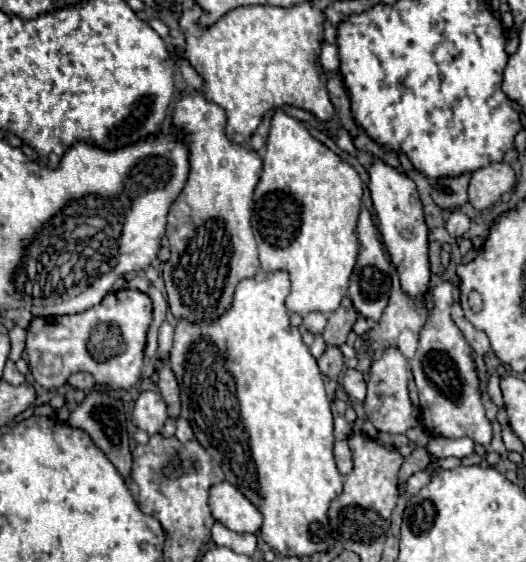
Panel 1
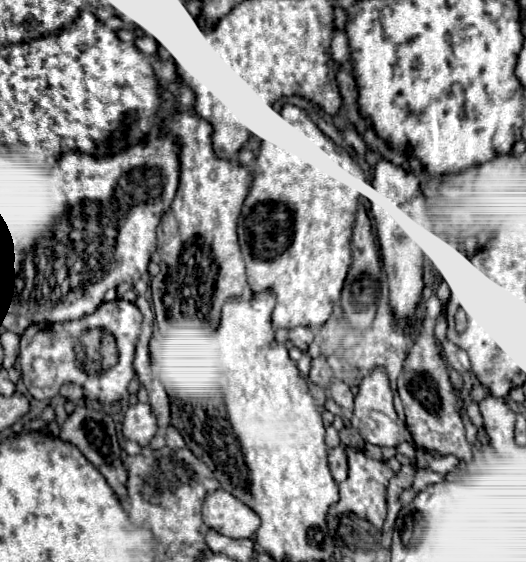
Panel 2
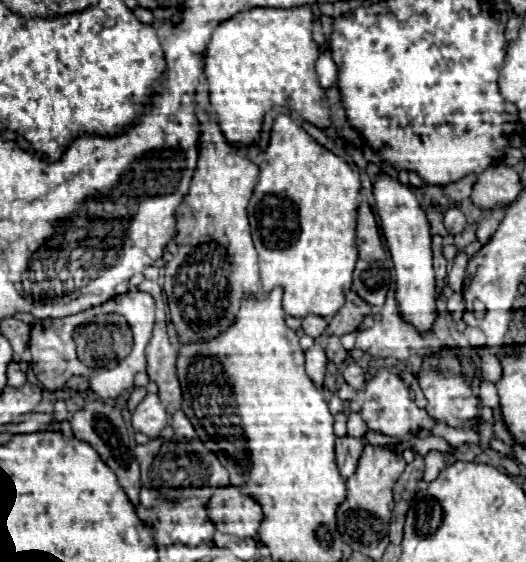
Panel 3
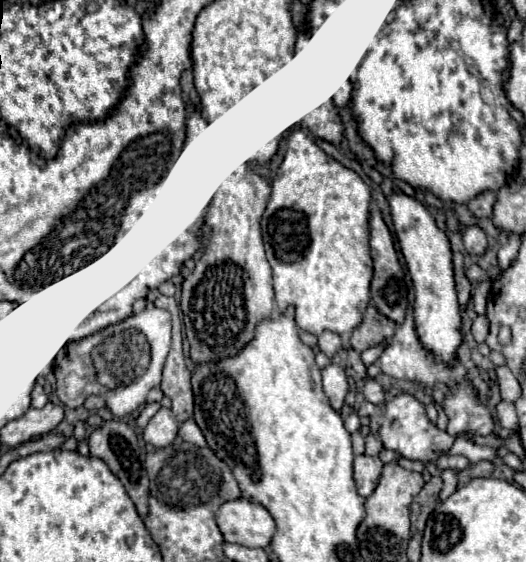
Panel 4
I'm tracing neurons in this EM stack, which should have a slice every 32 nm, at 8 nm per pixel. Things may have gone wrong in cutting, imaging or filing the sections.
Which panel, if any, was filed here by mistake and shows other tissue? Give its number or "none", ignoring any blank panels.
none

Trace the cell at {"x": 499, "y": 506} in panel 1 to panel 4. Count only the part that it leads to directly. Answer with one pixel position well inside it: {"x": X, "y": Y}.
{"x": 488, "y": 560}

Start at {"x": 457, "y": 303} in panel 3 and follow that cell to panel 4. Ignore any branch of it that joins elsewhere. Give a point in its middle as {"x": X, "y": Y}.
{"x": 481, "y": 327}

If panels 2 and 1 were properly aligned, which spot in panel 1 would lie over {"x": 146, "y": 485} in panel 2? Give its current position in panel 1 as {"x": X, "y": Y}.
{"x": 154, "y": 476}

